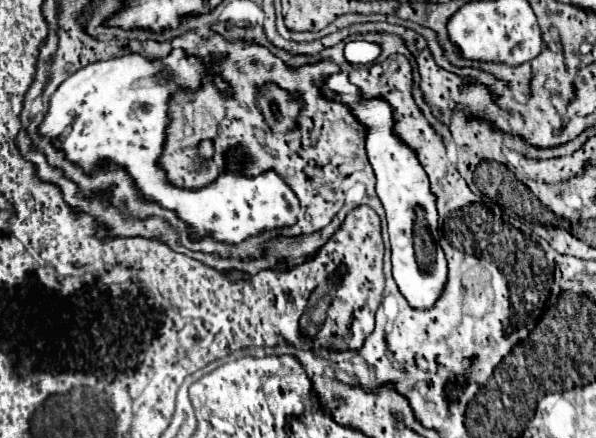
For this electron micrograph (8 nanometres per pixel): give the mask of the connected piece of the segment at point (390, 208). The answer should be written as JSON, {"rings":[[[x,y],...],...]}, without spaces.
{"rings":[[[338,72],[338,74],[334,74],[326,80],[324,96],[350,106],[352,112],[356,114],[356,118],[360,118],[360,122],[364,122],[368,126],[366,150],[368,150],[368,160],[370,160],[370,164],[374,168],[374,174],[376,174],[376,180],[378,180],[376,182],[376,192],[378,192],[378,198],[384,204],[386,218],[388,218],[394,280],[396,280],[400,292],[404,294],[404,298],[410,302],[412,308],[428,310],[428,308],[434,306],[436,298],[440,298],[440,290],[444,288],[446,274],[448,274],[446,258],[444,258],[440,246],[434,248],[434,258],[430,262],[430,272],[424,272],[418,266],[416,254],[414,254],[414,224],[416,224],[416,220],[422,218],[424,222],[430,222],[430,228],[438,228],[436,198],[432,198],[432,192],[430,192],[430,186],[428,186],[428,176],[424,174],[424,170],[422,170],[420,162],[416,160],[416,156],[412,154],[412,150],[408,150],[408,146],[404,146],[400,142],[400,138],[392,132],[394,120],[392,120],[392,110],[390,110],[388,102],[384,102],[380,98],[376,98],[372,102],[362,100],[356,86],[352,86],[348,82],[346,72]]]}

